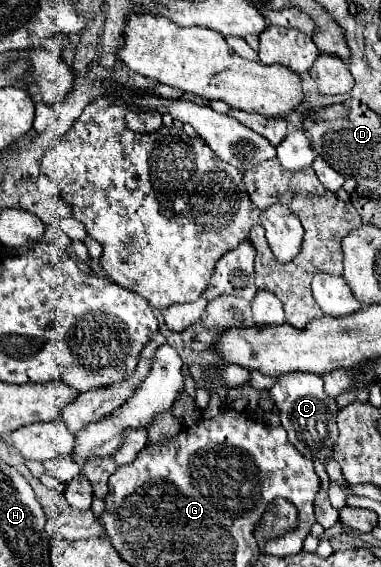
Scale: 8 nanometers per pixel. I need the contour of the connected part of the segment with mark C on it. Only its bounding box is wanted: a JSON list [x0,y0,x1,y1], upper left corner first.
[269,373,337,461]

